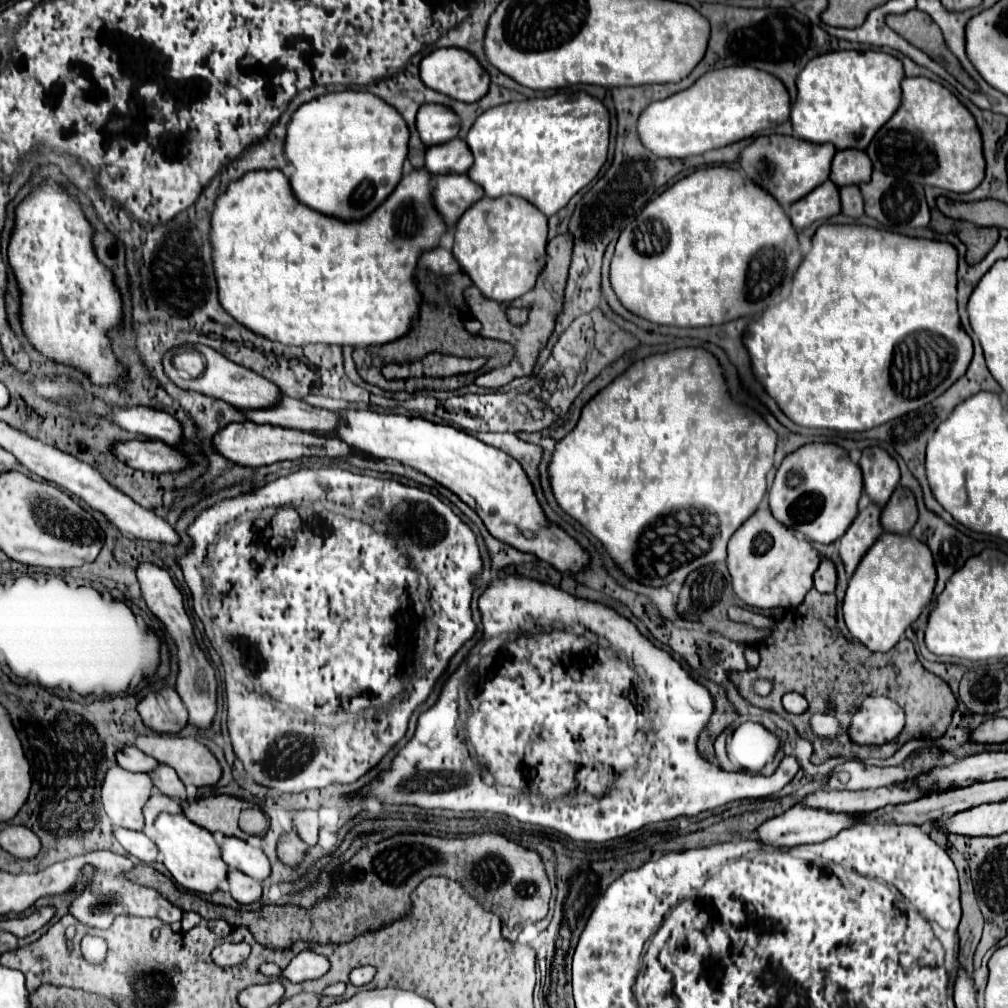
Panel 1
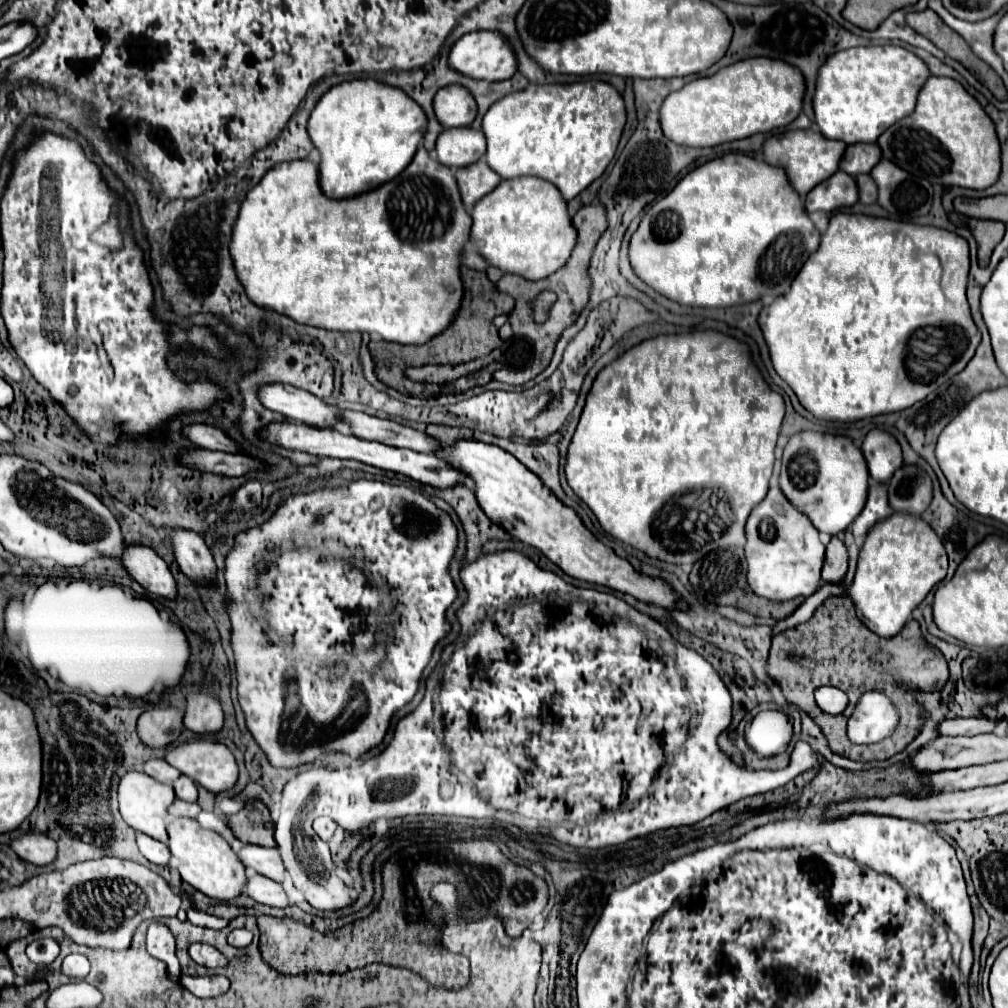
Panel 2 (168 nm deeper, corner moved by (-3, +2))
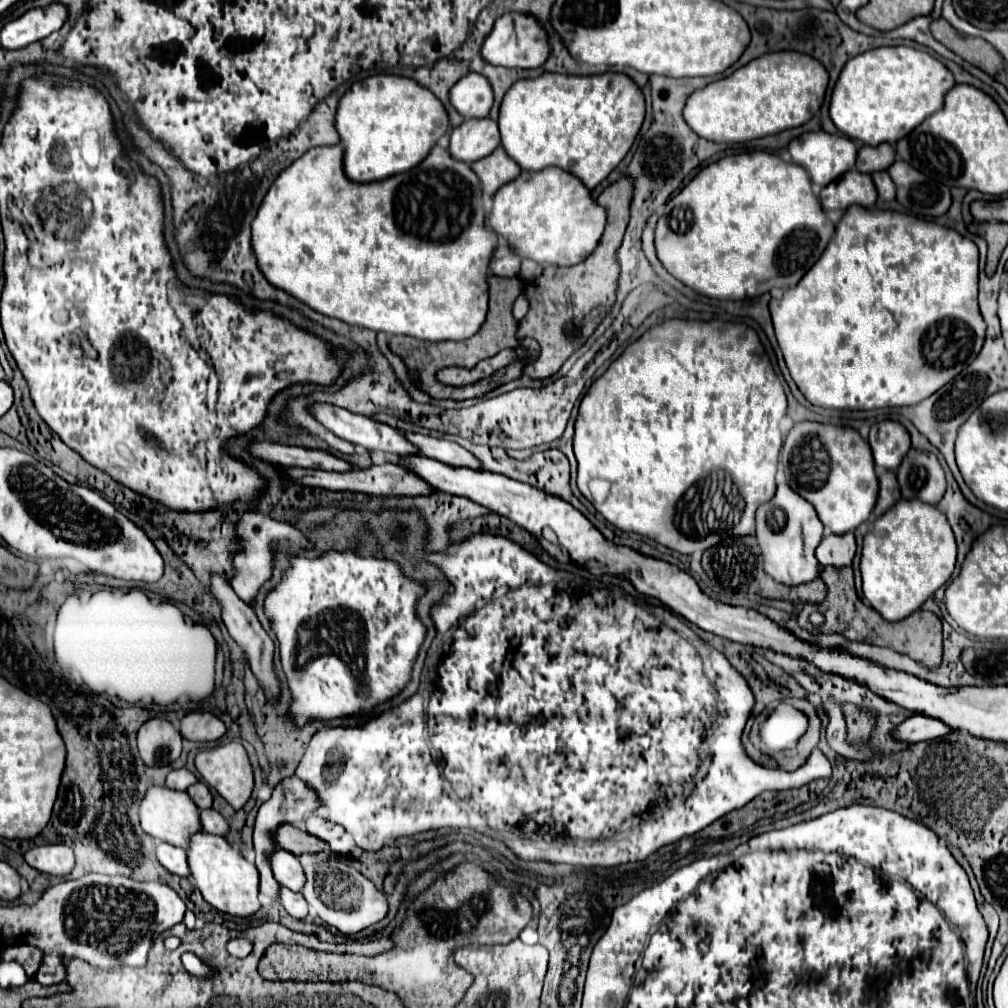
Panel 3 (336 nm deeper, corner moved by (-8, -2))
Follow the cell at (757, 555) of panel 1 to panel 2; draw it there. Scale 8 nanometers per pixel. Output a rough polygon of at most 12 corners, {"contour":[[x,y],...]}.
{"contour":[[771,480],[745,526],[749,588],[811,596],[825,546]]}

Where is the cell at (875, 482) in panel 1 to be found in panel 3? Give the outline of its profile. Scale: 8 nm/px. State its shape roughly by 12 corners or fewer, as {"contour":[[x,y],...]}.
{"contour":[[894,420],[870,428],[880,468],[896,470],[910,450],[908,430]]}

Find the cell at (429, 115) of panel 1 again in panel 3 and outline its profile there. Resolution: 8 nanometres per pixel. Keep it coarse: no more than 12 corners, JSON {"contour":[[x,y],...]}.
{"contour":[[466,74],[450,102],[466,118],[484,118],[494,92],[482,74]]}

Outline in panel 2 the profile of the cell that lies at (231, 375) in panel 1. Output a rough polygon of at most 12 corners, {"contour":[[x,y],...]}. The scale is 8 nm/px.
{"contour":[[263,384],[265,408],[319,428],[337,424],[335,408],[289,384]]}

